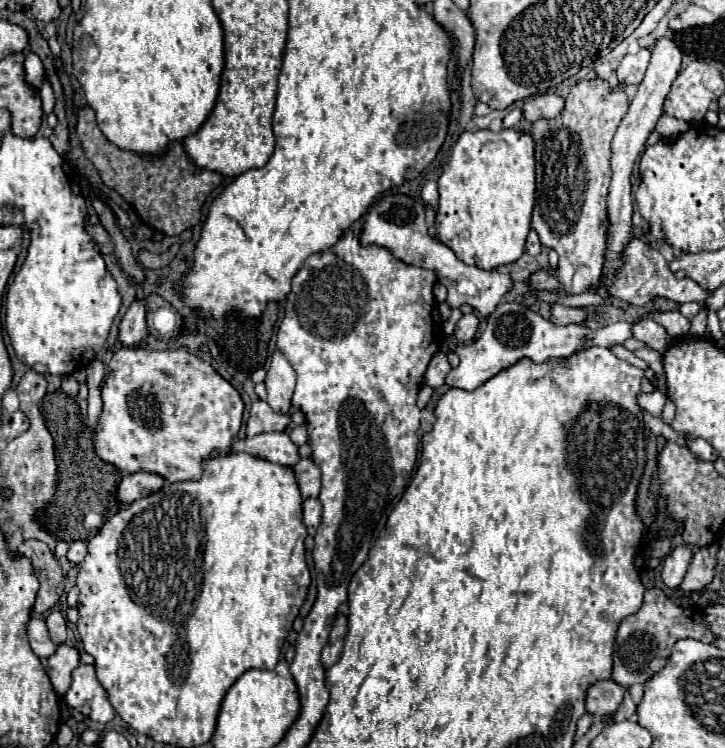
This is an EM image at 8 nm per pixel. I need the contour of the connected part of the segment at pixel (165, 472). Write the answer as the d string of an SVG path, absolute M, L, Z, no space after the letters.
M123 347L113 353L101 385L103 415L95 433L97 455L115 465L121 473L147 471L165 481L195 481L203 475L203 463L209 457L225 453L239 433L243 401L241 395L217 371L187 349L151 351Z

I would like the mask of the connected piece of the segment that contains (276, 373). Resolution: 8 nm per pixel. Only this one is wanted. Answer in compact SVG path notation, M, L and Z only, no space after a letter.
M275 351L271 367L267 371L267 403L273 411L287 415L291 411L291 397L295 389L295 373L289 361L285 361L283 353Z

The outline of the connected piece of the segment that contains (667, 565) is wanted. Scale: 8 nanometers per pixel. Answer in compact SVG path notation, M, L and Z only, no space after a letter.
M687 545L675 547L665 559L663 559L663 569L661 569L661 579L667 587L679 587L679 583L683 581L687 567L691 563L691 549Z

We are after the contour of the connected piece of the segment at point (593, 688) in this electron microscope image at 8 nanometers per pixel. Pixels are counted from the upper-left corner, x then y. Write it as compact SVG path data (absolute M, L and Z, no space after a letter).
M613 679L607 681L595 681L587 689L585 707L591 715L605 715L609 717L619 709L619 703L623 699L623 687L617 685Z

